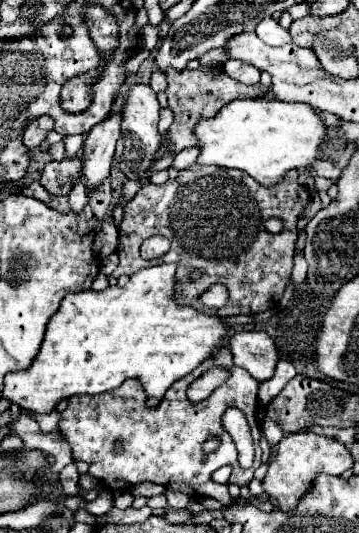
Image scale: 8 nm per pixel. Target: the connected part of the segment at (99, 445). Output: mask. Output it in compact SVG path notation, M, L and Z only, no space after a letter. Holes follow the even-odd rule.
M221 347L221 351L213 355L213 359L207 359L207 363L201 363L201 367L193 369L189 375L185 375L185 379L173 383L173 387L169 387L165 399L161 399L157 407L149 407L145 403L145 393L141 391L139 383L133 383L133 379L125 381L119 389L105 395L75 395L73 399L69 399L67 409L59 417L59 431L71 445L73 459L85 461L89 465L89 475L109 489L113 489L113 483L119 485L119 481L127 487L151 481L163 485L165 489L187 493L189 497L213 497L223 507L229 507L233 503L233 497L229 495L229 485L249 485L253 479L253 471L261 465L261 429L255 413L257 389L259 383L243 367L237 367L233 363L229 347ZM213 367L227 369L227 381L221 387L215 387L215 391L205 401L191 403L187 399L189 385ZM229 407L241 409L247 415L251 427L255 461L253 467L245 471L237 463L237 449L231 435L221 425L221 415ZM209 437L219 437L221 441L221 445L213 453L203 451L203 443ZM119 441L121 449L115 447L115 443ZM223 465L233 467L229 485L219 485L213 481L213 471Z

